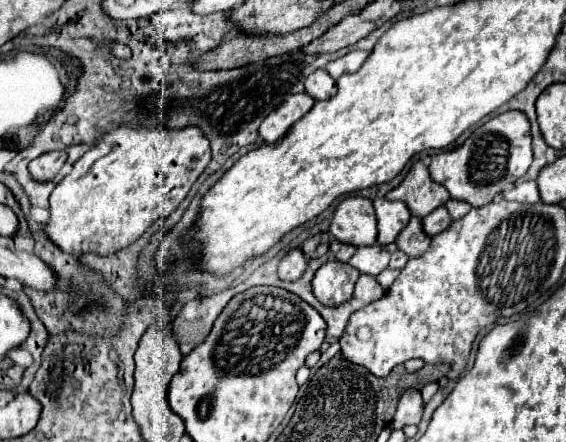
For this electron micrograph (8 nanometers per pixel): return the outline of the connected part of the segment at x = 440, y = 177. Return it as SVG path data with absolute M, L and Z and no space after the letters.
M508 110L476 128L462 146L432 156L430 176L434 182L442 184L452 198L466 200L472 206L482 206L492 202L492 198L506 186L514 184L528 170L530 162L532 136L528 118L520 110Z

